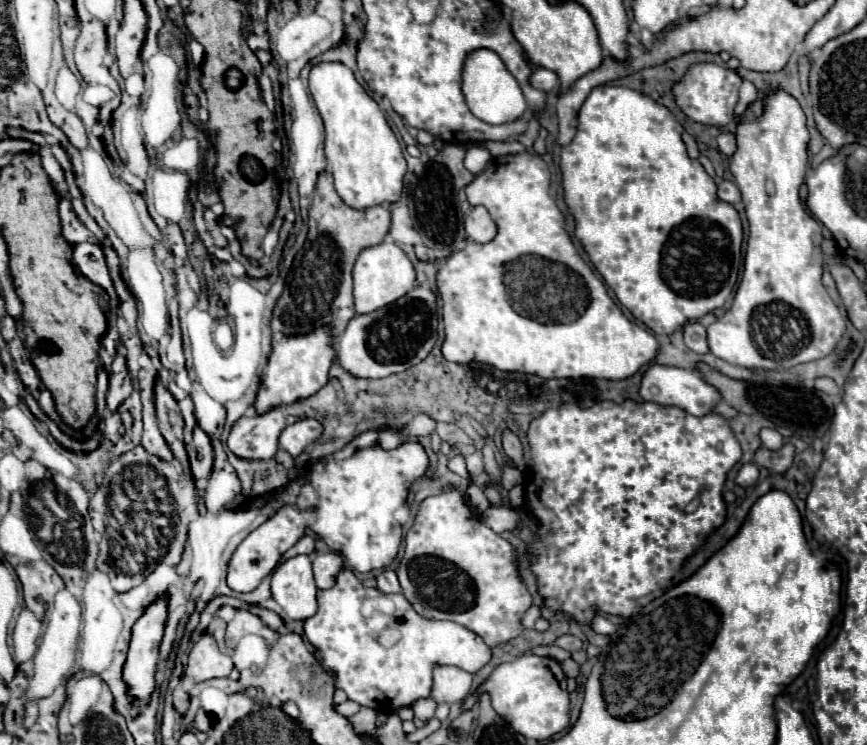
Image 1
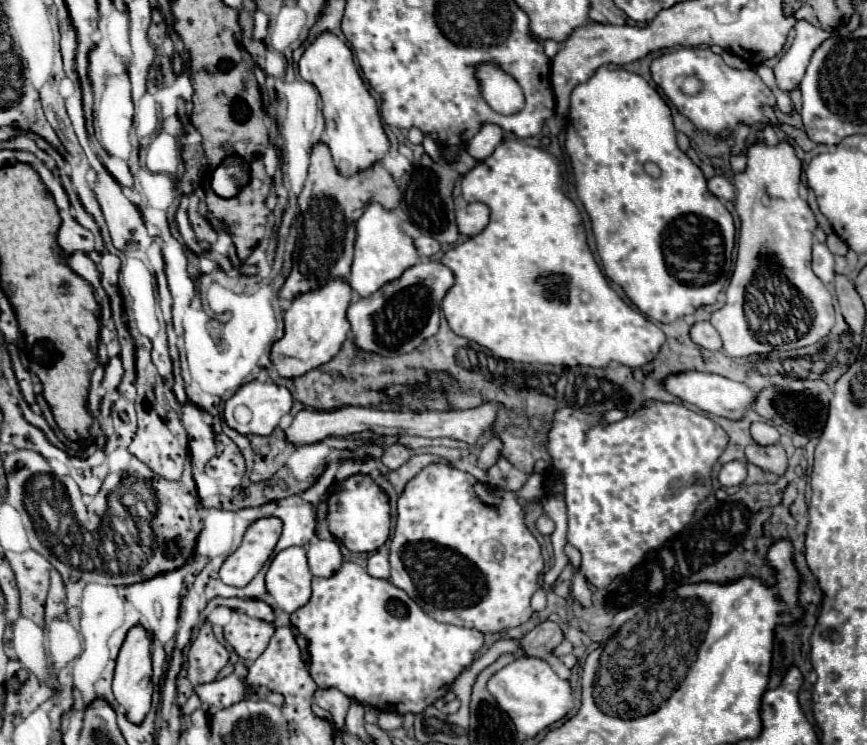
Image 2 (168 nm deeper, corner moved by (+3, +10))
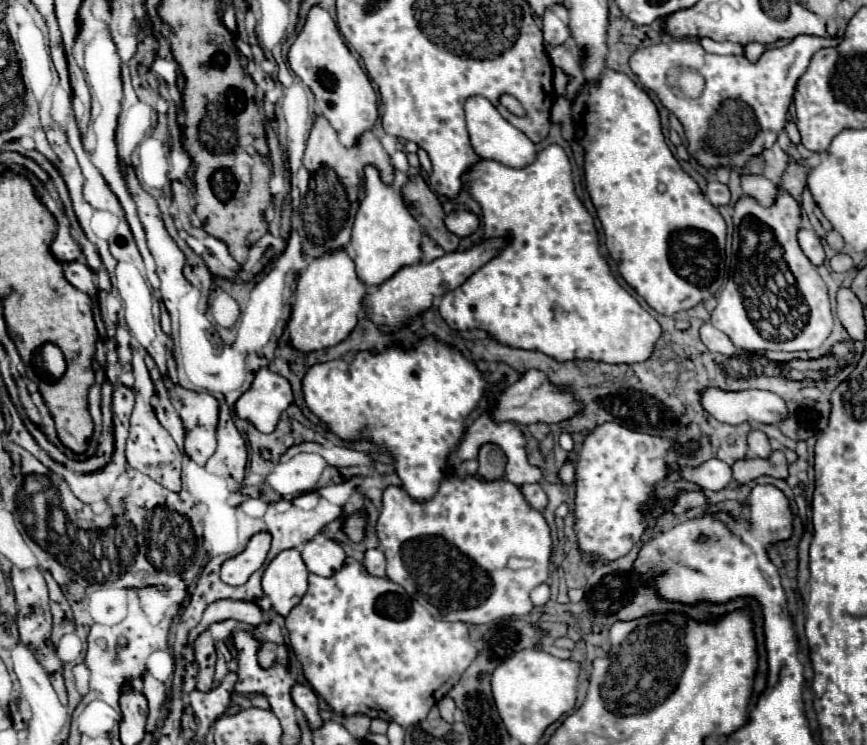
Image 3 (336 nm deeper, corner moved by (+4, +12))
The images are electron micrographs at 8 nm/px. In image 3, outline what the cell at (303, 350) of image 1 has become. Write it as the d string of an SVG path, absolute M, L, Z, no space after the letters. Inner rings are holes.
M342 247L330 255L312 259L312 263L300 275L294 291L292 317L288 321L292 345L308 353L344 341L358 323L358 313L364 309L366 295L366 285L358 279L354 259L350 257L348 249Z

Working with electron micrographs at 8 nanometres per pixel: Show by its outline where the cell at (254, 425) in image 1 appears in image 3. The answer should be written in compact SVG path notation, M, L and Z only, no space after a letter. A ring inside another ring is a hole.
M260 369L252 381L252 387L236 401L236 413L240 419L254 423L258 431L270 433L290 403L290 383L282 375Z

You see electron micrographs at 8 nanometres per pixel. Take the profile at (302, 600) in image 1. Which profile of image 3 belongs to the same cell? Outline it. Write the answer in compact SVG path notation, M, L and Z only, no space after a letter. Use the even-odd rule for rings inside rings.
M282 551L270 561L262 575L262 591L272 601L278 615L286 617L292 607L300 603L308 589L308 569L302 561L300 551Z

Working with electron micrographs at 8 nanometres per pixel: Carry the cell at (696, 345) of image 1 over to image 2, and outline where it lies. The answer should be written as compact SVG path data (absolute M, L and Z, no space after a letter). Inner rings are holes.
M697 321L691 331L689 331L689 337L695 345L703 347L703 349L709 349L709 351L717 351L721 349L721 339L719 339L719 333L715 331L715 327L709 323L709 321Z

